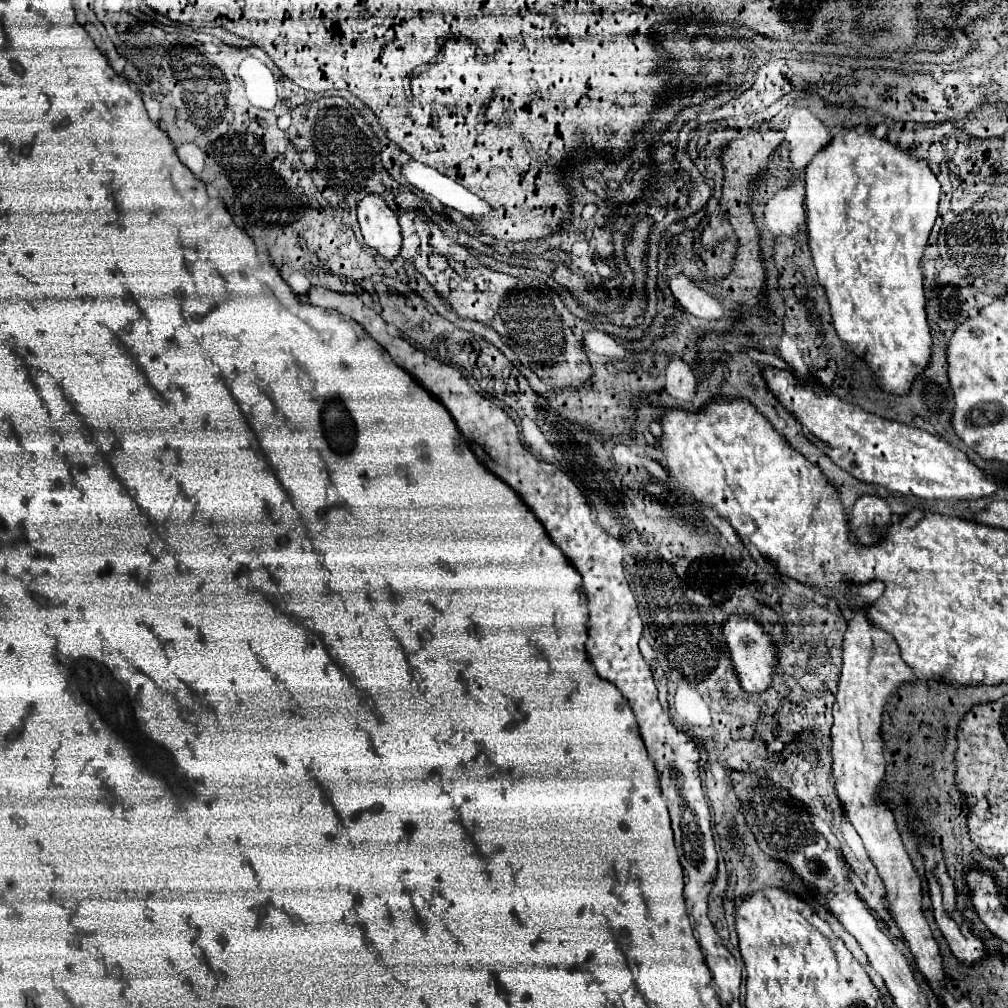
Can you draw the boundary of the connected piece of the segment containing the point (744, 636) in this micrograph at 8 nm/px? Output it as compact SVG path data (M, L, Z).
M728 615L728 619L720 625L722 635L726 639L726 649L730 655L730 663L732 669L738 677L738 685L744 693L748 695L756 695L766 691L772 685L772 675L778 663L778 645L774 643L772 635L768 631L764 631L762 623L754 617L754 615Z

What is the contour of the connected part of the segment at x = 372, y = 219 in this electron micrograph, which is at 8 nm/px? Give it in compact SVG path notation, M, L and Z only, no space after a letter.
M368 193L364 199L360 199L356 211L364 243L376 249L380 255L394 259L402 245L396 213L378 193Z

